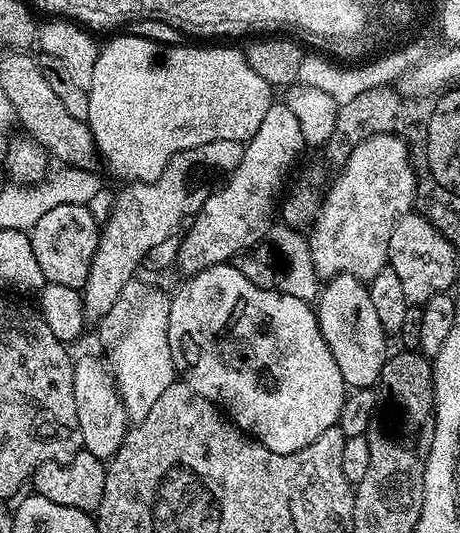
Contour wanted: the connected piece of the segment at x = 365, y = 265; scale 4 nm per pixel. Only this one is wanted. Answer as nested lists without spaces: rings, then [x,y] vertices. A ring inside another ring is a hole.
[[[396,133],[371,134],[368,138],[364,138],[357,147],[350,151],[348,158],[344,164],[339,167],[340,175],[331,179],[330,185],[323,191],[323,195],[319,201],[318,209],[315,211],[314,217],[310,222],[310,229],[307,231],[308,247],[310,248],[310,256],[314,260],[314,268],[321,279],[336,278],[340,274],[346,276],[354,276],[362,283],[370,283],[374,280],[374,276],[378,276],[378,272],[382,272],[382,268],[388,265],[388,245],[390,244],[390,232],[394,232],[394,224],[401,216],[409,213],[413,209],[413,202],[416,194],[416,181],[418,170],[412,167],[413,155],[410,153],[410,147],[403,138]]]

